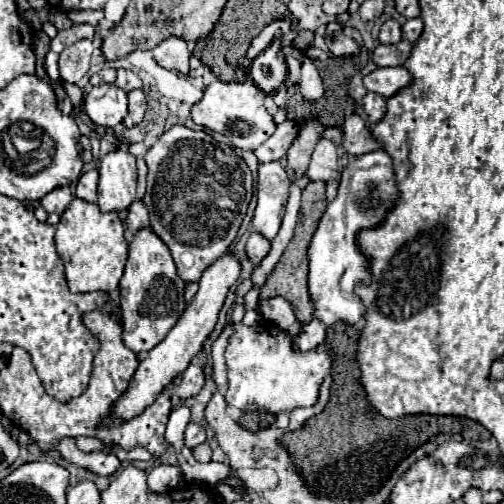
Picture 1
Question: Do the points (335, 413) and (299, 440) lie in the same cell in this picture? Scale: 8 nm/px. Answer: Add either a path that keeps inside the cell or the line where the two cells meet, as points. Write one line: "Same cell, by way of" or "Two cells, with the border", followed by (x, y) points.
Same cell, by way of (320, 432)

